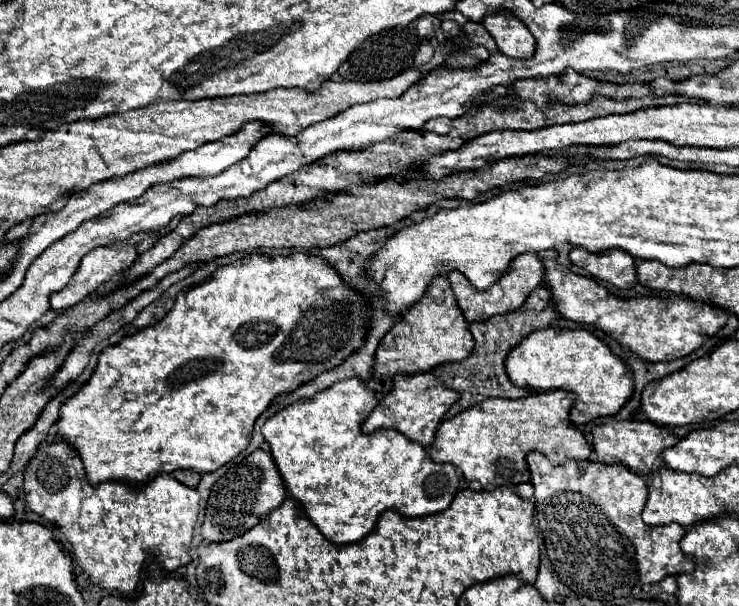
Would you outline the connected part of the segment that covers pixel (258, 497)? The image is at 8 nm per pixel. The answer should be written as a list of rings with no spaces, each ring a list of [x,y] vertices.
[[[256,449],[242,463],[232,465],[214,483],[206,503],[206,511],[204,511],[204,523],[200,531],[202,539],[206,543],[222,543],[238,535],[244,535],[246,531],[256,527],[256,523],[260,523],[264,515],[280,507],[284,499],[286,499],[286,487],[274,465],[270,451]]]

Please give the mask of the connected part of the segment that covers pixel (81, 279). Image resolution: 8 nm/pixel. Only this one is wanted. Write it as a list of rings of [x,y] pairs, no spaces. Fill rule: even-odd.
[[[102,247],[92,249],[76,269],[72,281],[62,289],[50,295],[50,305],[54,311],[62,311],[84,301],[92,291],[96,291],[102,283],[110,281],[112,275],[126,271],[138,259],[134,247]]]

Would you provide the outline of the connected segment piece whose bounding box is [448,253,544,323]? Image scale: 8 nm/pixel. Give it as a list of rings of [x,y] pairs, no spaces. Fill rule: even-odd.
[[[522,253],[516,259],[512,259],[508,271],[490,287],[490,291],[478,291],[460,271],[452,271],[448,275],[452,291],[456,295],[456,301],[466,317],[466,321],[486,321],[494,315],[502,315],[508,311],[516,311],[518,307],[522,307],[524,299],[542,283],[542,275],[544,275],[544,267],[542,261],[536,253]]]

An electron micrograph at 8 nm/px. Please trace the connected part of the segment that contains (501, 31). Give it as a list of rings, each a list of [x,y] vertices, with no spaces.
[[[486,15],[482,19],[488,33],[494,37],[498,51],[512,59],[530,59],[536,51],[536,39],[528,27],[514,15]]]

